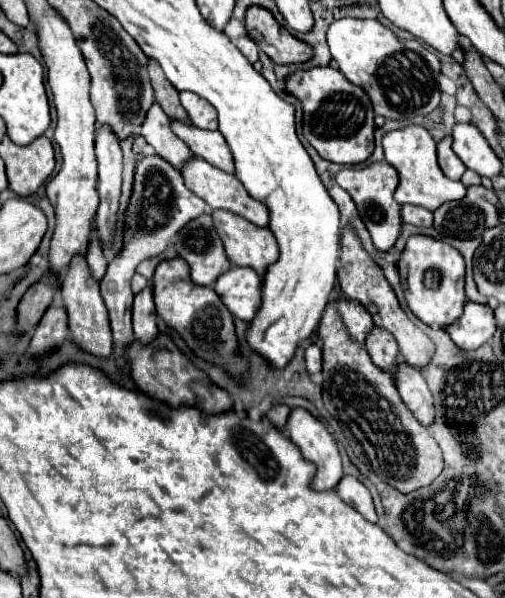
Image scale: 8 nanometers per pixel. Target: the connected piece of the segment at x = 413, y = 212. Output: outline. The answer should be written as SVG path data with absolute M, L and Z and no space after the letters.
M403 205L401 219L405 223L417 225L417 227L431 227L433 225L433 213L423 207L417 207L417 205Z

